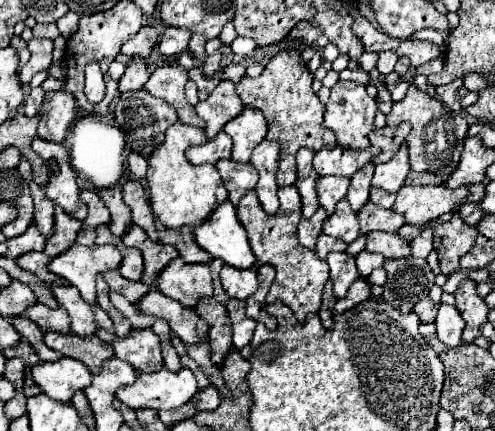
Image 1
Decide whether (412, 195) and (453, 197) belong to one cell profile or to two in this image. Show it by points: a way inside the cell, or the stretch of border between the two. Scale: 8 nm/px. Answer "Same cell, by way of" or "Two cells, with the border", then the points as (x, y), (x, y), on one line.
Same cell, by way of (432, 200)

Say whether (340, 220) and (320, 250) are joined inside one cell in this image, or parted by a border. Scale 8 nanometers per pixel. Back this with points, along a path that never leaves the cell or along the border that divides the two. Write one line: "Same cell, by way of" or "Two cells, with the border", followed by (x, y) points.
Two cells, with the border (322, 233), (327, 234), (328, 236), (333, 236), (338, 240), (343, 240), (344, 242), (346, 242), (347, 245)

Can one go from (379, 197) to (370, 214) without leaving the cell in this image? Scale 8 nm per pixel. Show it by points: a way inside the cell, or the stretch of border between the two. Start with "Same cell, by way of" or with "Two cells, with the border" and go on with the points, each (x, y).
Two cells, with the border (369, 201), (376, 204), (376, 206), (380, 206), (380, 208), (392, 209)

